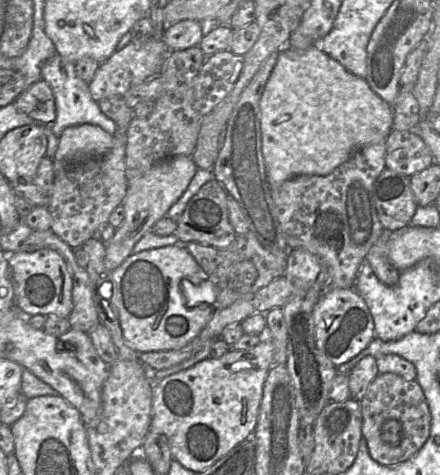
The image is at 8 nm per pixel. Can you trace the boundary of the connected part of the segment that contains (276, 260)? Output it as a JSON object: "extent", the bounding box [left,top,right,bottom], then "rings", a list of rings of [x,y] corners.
{"extent":[185,231,289,310],"rings":[[[250,231],[237,235],[227,248],[215,248],[197,242],[189,242],[185,246],[214,286],[216,292],[216,300],[212,305],[214,310],[224,309],[236,300],[255,293],[283,276],[289,256],[289,251],[268,251]]]}

